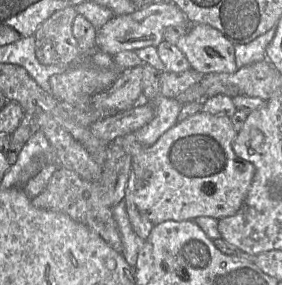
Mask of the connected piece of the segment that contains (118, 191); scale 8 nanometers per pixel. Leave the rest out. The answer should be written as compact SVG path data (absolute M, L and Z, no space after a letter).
M114 141L108 144L107 158L99 180L87 181L74 171L58 166L45 189L31 199L31 203L38 209L60 212L86 225L112 248L122 253L124 246L114 217L114 207L124 199L130 171L131 156L122 148L118 141Z

